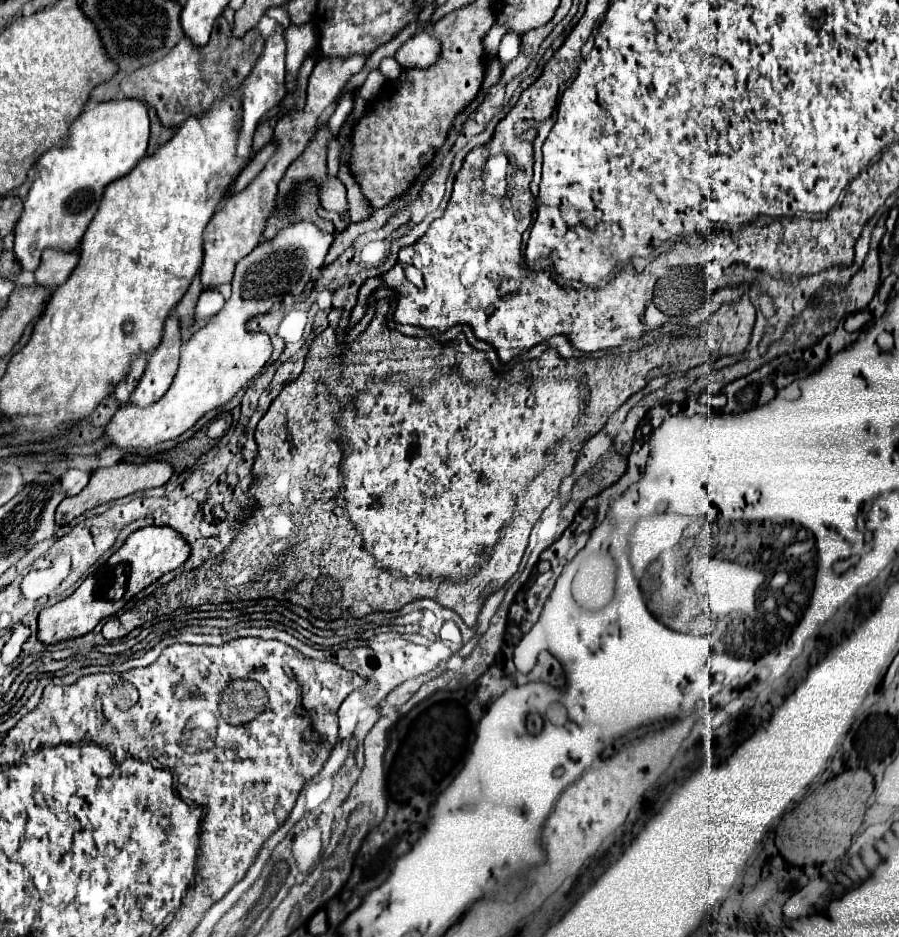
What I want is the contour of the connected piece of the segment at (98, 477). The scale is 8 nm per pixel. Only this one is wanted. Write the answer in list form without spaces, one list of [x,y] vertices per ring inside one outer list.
[[[151,460],[145,464],[127,464],[127,462],[117,462],[115,466],[109,468],[97,468],[89,480],[89,486],[85,486],[77,496],[69,496],[65,498],[57,512],[55,512],[55,522],[59,526],[71,522],[75,516],[81,516],[85,510],[91,510],[103,502],[111,502],[123,496],[129,496],[137,490],[145,490],[145,488],[157,488],[163,486],[165,482],[169,482],[169,478],[173,476],[173,466],[169,466],[169,462],[159,462],[159,460]]]

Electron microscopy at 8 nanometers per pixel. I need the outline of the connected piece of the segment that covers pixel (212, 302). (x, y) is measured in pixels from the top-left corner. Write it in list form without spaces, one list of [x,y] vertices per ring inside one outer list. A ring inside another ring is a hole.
[[[205,290],[195,306],[195,320],[205,320],[213,314],[217,314],[225,304],[225,298],[219,294],[219,292],[213,292],[213,290]]]

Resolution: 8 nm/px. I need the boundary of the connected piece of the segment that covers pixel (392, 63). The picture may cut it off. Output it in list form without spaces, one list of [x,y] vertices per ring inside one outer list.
[[[385,58],[385,60],[381,62],[379,70],[381,70],[381,74],[383,74],[387,80],[395,80],[395,78],[401,74],[403,68],[399,66],[399,62],[397,62],[395,58]]]

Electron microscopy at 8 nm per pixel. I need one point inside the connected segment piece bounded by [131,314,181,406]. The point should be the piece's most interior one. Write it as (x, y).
(163, 361)

